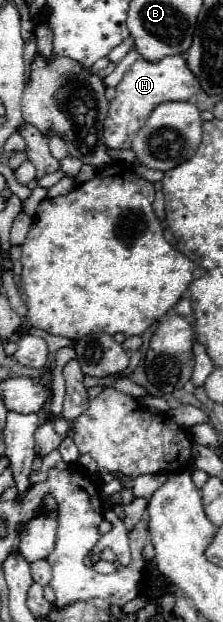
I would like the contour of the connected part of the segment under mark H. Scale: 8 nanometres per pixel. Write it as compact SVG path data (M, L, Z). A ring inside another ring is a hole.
M166 56L160 62L138 60L124 74L122 82L116 86L116 96L108 106L108 118L104 122L104 142L108 148L130 148L134 134L146 124L154 106L172 100L190 100L198 84L194 74L188 70L182 56Z

